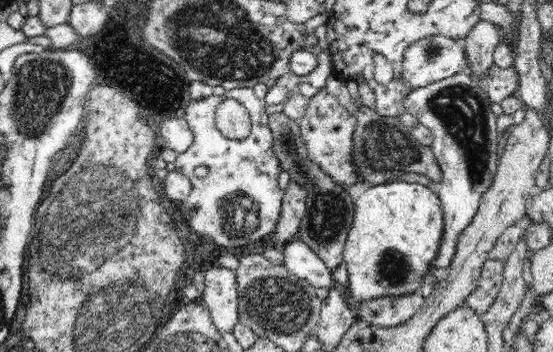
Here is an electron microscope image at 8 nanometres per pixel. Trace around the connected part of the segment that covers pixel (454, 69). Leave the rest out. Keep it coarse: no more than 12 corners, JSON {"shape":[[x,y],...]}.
{"shape":[[463,43],[410,45],[399,78],[412,89],[468,72]]}

